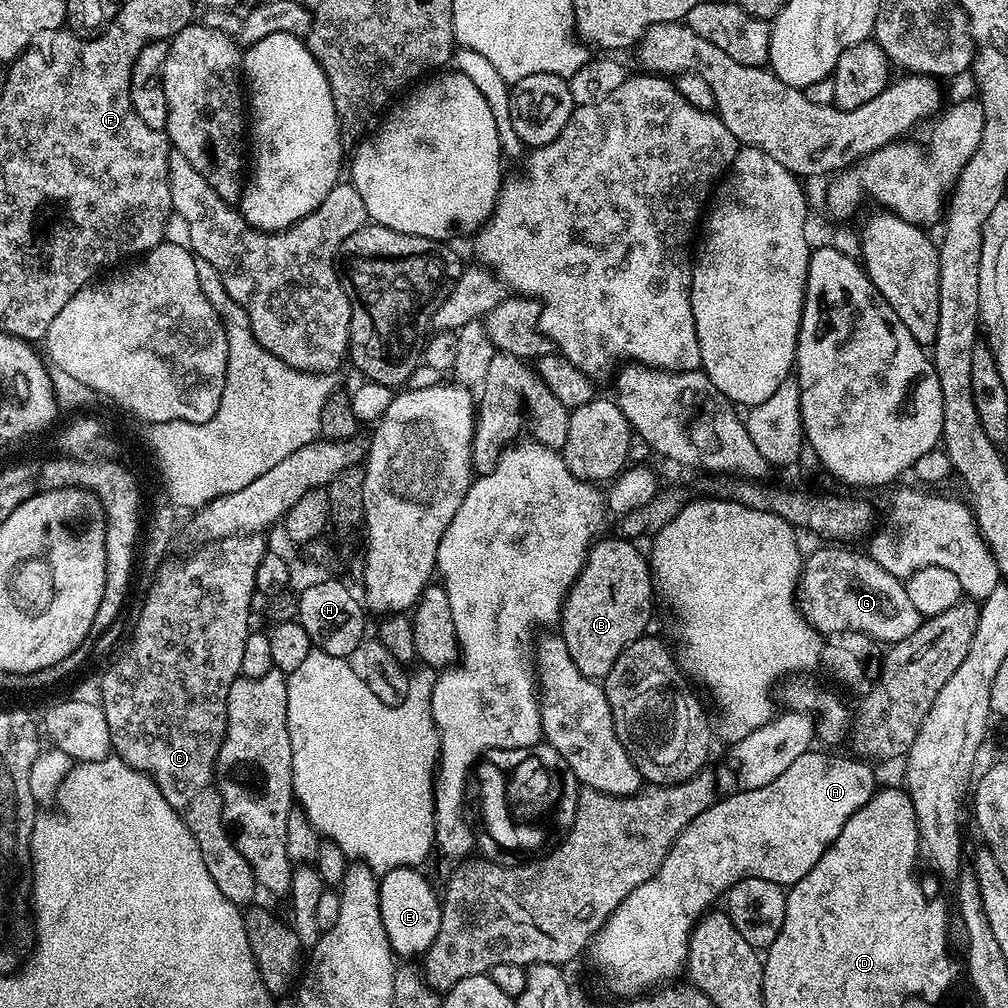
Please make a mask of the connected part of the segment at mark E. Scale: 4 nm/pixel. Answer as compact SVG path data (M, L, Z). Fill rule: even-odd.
M416 866L391 868L379 877L378 906L382 914L382 926L386 926L386 938L393 953L400 958L414 958L427 952L438 938L440 929L441 897Z

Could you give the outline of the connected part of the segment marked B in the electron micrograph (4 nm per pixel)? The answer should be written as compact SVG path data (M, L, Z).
M597 539L593 543L584 568L576 575L576 582L568 591L558 621L559 635L564 637L566 650L570 650L570 658L574 658L574 666L582 670L587 680L597 682L603 681L604 676L610 673L615 659L622 654L624 648L649 631L648 623L652 620L652 592L654 596L654 577L645 553L643 556L632 545L635 543L631 539L604 539Z

